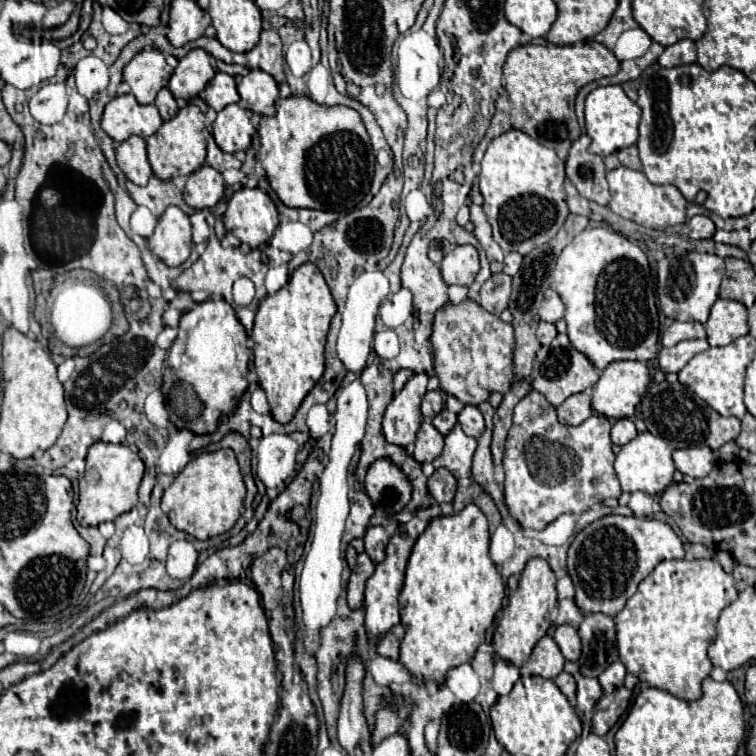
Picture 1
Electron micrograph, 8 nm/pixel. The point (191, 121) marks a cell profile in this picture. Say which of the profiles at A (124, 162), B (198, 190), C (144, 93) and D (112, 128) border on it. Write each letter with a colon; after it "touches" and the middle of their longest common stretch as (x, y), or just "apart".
A: touches (147, 158)
B: touches (193, 172)
C: apart
D: touches (155, 131)

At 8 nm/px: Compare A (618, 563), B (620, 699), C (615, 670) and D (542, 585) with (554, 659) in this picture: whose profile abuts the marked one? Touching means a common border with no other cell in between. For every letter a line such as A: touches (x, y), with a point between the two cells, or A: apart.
A: apart
B: apart
C: apart
D: touches (533, 649)

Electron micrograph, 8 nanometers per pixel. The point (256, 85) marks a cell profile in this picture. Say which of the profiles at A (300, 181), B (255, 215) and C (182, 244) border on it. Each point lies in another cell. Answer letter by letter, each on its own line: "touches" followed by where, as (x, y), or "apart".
A: touches (274, 107)
B: apart
C: apart

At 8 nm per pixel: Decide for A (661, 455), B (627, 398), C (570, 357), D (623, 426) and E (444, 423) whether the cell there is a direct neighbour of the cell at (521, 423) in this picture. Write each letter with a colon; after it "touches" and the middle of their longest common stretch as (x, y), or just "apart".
A: touches (617, 475)
B: touches (603, 416)
C: touches (544, 396)
D: touches (610, 433)
E: apart

